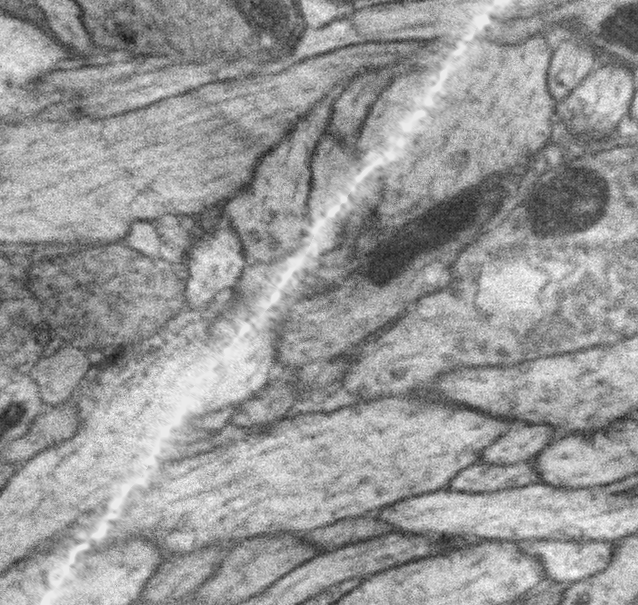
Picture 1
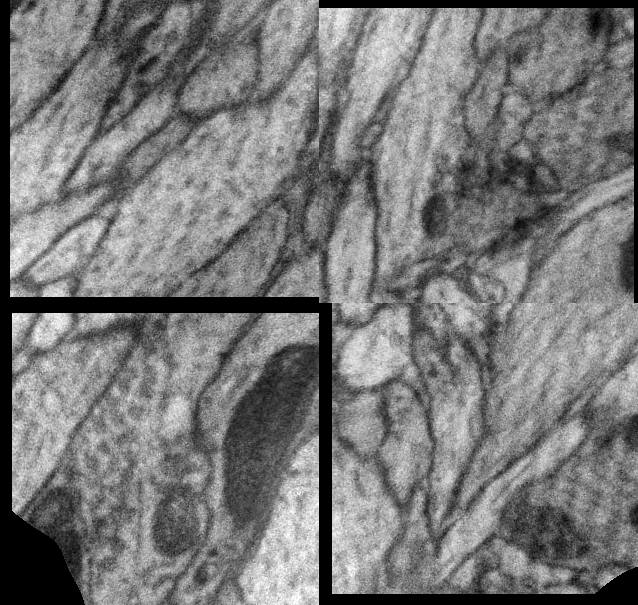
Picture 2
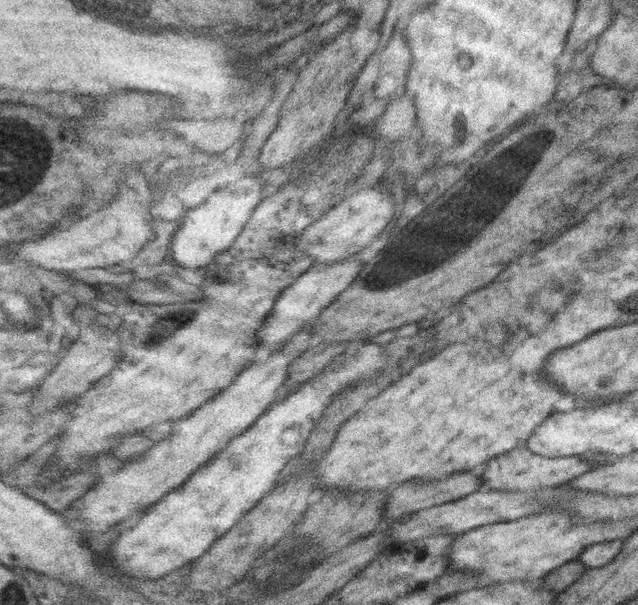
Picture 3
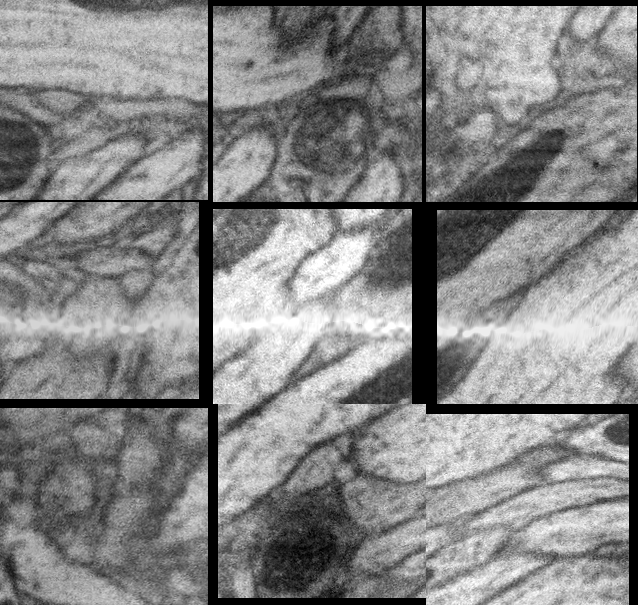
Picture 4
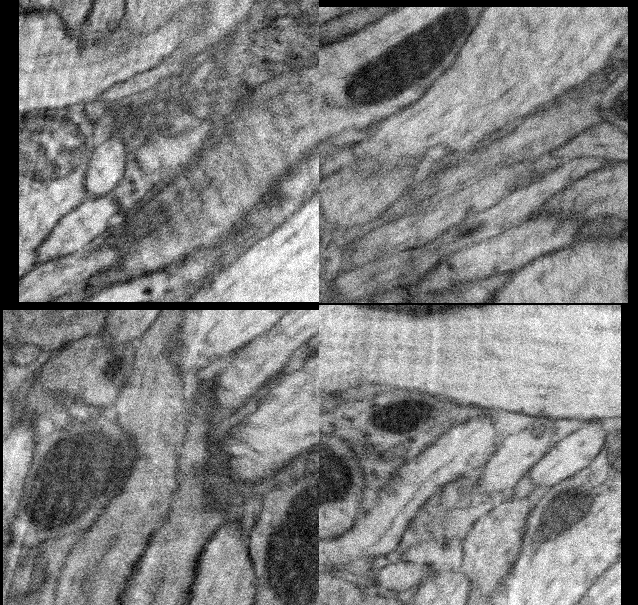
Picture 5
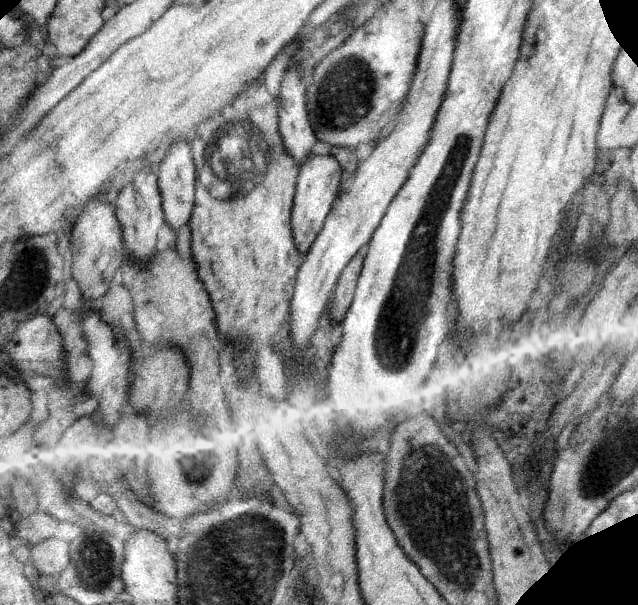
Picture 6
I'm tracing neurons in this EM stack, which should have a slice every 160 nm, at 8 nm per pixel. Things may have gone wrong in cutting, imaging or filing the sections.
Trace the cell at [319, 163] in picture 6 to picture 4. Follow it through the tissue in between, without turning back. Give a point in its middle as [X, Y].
[321, 274]

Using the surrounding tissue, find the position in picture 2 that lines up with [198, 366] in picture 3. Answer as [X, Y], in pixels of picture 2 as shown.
[394, 201]

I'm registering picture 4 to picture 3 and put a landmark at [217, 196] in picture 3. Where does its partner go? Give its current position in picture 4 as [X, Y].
[222, 169]

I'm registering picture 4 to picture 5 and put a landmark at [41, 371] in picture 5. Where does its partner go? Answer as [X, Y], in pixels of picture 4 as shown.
[39, 357]

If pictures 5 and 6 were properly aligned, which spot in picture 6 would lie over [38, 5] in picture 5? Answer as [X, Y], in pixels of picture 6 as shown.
[153, 25]

